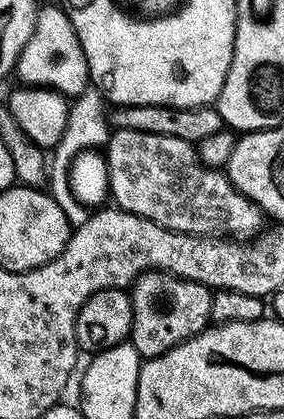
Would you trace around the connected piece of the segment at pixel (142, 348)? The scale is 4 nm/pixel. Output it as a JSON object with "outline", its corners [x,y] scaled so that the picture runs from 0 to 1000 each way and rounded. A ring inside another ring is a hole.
{"outline":[[[514,647],[454,687],[465,718],[465,785],[454,816],[504,859],[592,842],[620,823],[722,790],[743,768],[746,695],[715,675],[637,666],[585,647]]]}

